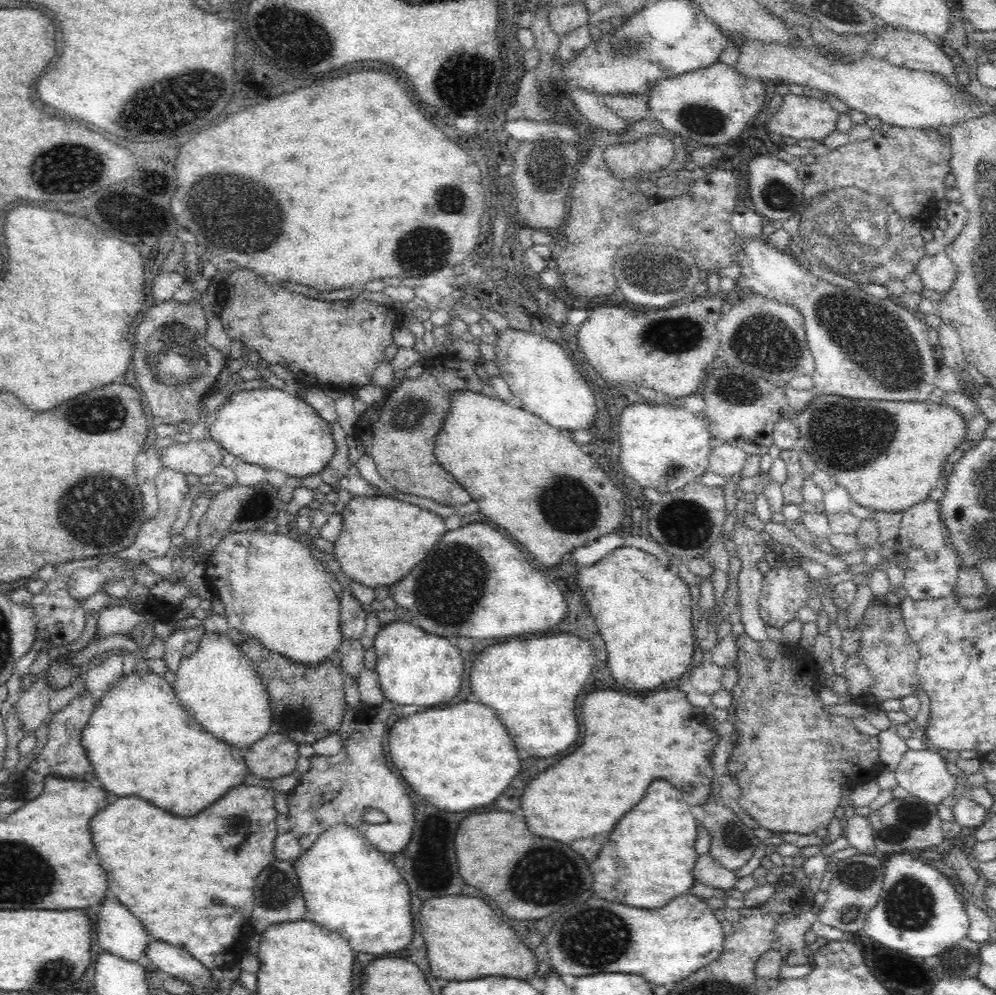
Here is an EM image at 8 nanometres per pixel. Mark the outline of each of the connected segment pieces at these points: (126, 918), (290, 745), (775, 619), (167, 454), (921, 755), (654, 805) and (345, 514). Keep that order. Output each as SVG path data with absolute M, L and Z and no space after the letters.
M104 900L97 918L97 935L103 950L130 962L138 962L146 955L151 938L126 906Z
M269 732L242 752L250 773L260 779L274 781L297 773L298 747L299 744L291 738Z
M789 560L763 574L759 596L759 615L778 629L797 617L797 610L808 603L807 591L812 578L799 566L789 566Z
M206 436L203 440L176 442L163 449L159 458L164 467L200 477L212 473L214 467L222 462L225 453L225 448L218 441Z
M908 750L896 768L898 785L909 795L939 805L952 796L957 780L948 772L947 762L930 750Z
M654 780L646 792L646 796L634 806L614 828L608 844L602 846L600 854L594 862L590 862L590 870L594 874L594 886L592 890L610 902L628 904L634 908L650 909L664 908L671 900L678 899L696 885L692 868L698 860L698 853L694 850L696 842L697 824L696 818L690 812L688 799L678 800L680 790L668 784L666 780Z
M356 496L339 508L342 528L334 543L333 554L351 580L368 588L394 586L426 558L446 532L444 520L438 514L393 497Z

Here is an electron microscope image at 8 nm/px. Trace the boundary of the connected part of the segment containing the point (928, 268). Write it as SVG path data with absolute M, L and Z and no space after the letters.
M940 250L934 255L926 254L918 260L914 272L922 279L925 289L940 292L944 296L953 288L958 268L946 255L946 251Z

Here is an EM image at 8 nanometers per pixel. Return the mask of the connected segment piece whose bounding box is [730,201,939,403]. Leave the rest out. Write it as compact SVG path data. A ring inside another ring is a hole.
M738 201L730 217L731 227L741 239L741 252L737 262L742 267L742 276L736 280L736 289L741 293L758 293L781 304L792 304L806 320L805 336L815 359L815 371L811 374L814 389L819 394L844 396L851 399L890 400L902 402L926 401L934 390L939 362L930 346L929 326L922 317L905 305L889 298L875 298L866 292L841 288L828 284L809 273L787 255L766 242L762 215L748 209Z

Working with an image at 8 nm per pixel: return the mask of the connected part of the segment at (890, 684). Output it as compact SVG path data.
M871 599L865 607L863 619L860 623L862 634L861 657L864 666L869 670L873 683L867 693L860 694L857 701L865 703L869 710L878 709L881 702L890 698L902 699L914 695L919 687L917 664L920 658L919 647L911 640L905 629L905 622L901 613L901 603L889 605L887 602L876 604Z

